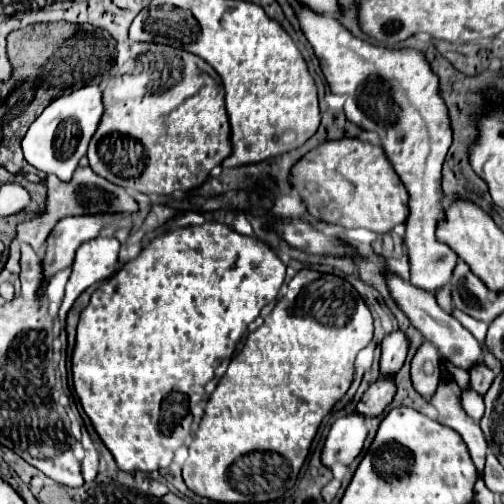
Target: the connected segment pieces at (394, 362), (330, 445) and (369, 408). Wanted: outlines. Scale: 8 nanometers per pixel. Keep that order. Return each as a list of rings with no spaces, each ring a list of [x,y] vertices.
[[[394,331],[392,335],[388,335],[382,341],[382,357],[380,357],[380,375],[382,377],[394,377],[404,361],[406,361],[406,353],[408,353],[408,339],[404,337],[402,331]]]
[[[350,413],[332,425],[322,449],[324,467],[330,469],[334,463],[350,465],[358,457],[366,439],[364,421],[356,413]]]
[[[378,379],[366,389],[364,397],[356,405],[356,413],[364,415],[366,419],[378,417],[390,405],[394,393],[396,393],[396,385],[392,379]]]

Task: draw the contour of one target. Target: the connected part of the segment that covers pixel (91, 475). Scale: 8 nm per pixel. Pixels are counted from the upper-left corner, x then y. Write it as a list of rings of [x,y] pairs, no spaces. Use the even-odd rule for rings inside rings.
[[[86,449],[86,455],[82,459],[82,477],[84,481],[94,481],[98,473],[98,457],[94,449]]]

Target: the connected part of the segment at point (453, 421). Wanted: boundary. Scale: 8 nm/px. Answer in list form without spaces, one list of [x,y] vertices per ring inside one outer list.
[[[456,381],[440,383],[434,397],[432,397],[432,405],[440,413],[440,423],[452,427],[454,431],[458,431],[462,435],[464,443],[468,445],[468,451],[470,451],[474,465],[478,467],[478,471],[482,471],[484,457],[486,457],[486,439],[482,435],[482,429],[462,409],[460,387],[456,385]]]

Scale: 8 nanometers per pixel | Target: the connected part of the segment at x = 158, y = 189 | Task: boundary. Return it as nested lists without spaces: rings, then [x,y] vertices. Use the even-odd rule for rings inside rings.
[[[132,43],[132,53],[122,73],[106,83],[104,105],[106,113],[88,147],[90,167],[126,189],[146,195],[172,195],[174,191],[196,189],[230,153],[230,123],[220,75],[202,57],[188,51],[156,43]]]

